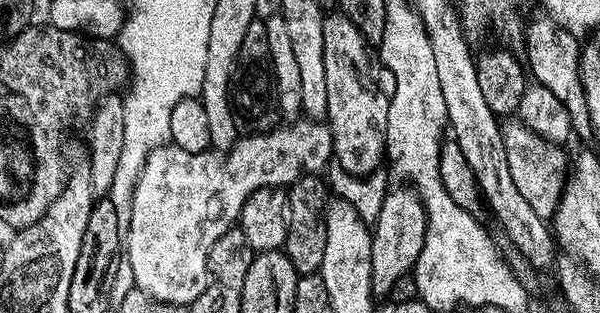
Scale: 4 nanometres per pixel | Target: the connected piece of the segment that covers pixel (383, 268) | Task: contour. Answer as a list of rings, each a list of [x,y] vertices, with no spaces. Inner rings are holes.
[[[399,185],[399,190],[387,189],[384,204],[380,204],[380,216],[372,224],[372,292],[375,296],[389,295],[394,286],[413,271],[416,260],[420,256],[420,248],[424,248],[426,239],[426,209],[418,198],[418,191],[409,185]]]

